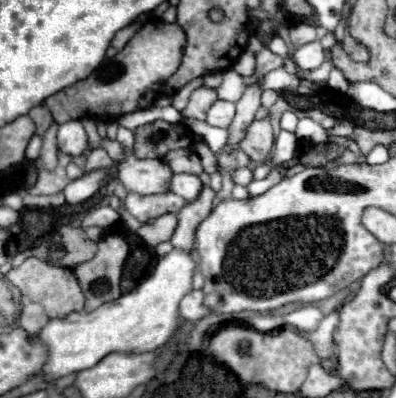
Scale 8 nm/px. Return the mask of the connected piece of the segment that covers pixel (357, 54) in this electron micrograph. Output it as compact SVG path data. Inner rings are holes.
M345 34L343 50L349 54L349 58L351 58L353 62L367 62L367 60L369 60L369 52L365 50L365 46L361 48L361 44L357 44L349 34Z

